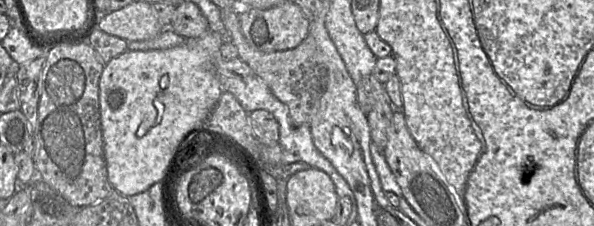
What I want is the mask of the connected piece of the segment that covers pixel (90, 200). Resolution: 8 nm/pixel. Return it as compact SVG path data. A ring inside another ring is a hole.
M89 43L80 44L60 44L49 51L44 51L44 55L31 61L27 65L20 65L16 74L16 79L19 85L19 100L20 111L25 115L27 120L33 126L33 154L32 159L35 164L38 179L41 179L58 192L70 204L83 208L86 206L94 205L107 197L113 192L116 192L108 180L107 167L104 159L103 151L103 137L102 128L100 123L100 110L99 110L99 80L105 63L98 56L97 52Z

